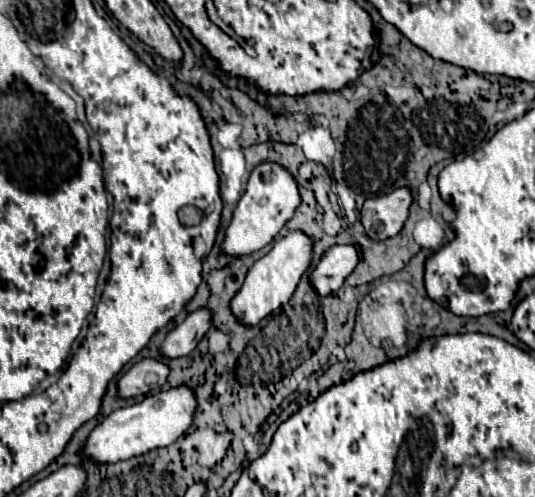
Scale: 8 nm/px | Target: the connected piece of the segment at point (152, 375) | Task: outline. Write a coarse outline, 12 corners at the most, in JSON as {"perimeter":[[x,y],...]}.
{"perimeter":[[143,358],[119,378],[117,396],[135,398],[167,384],[169,368]]}

